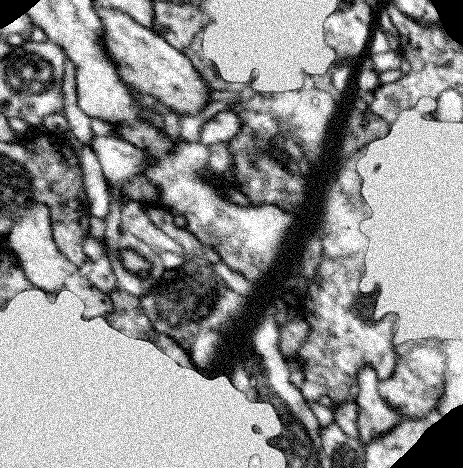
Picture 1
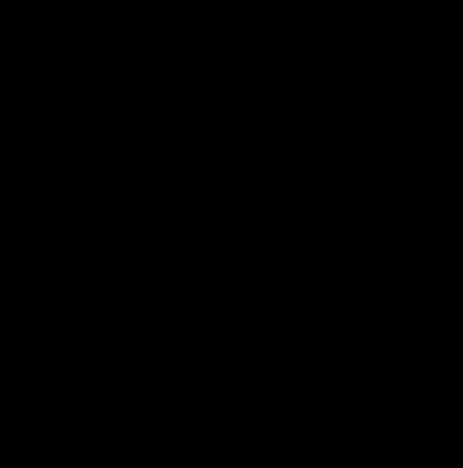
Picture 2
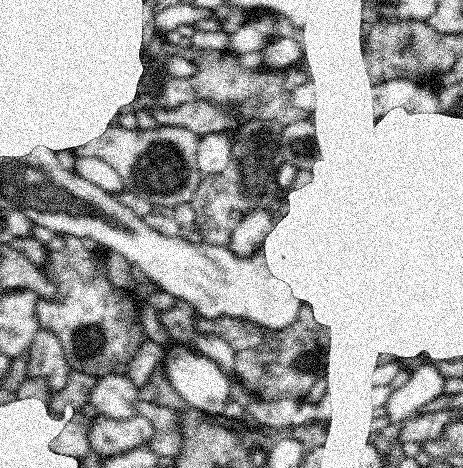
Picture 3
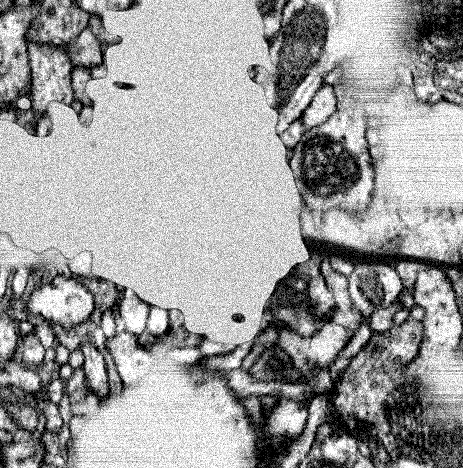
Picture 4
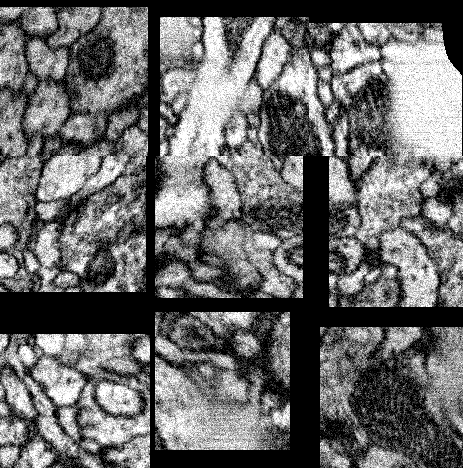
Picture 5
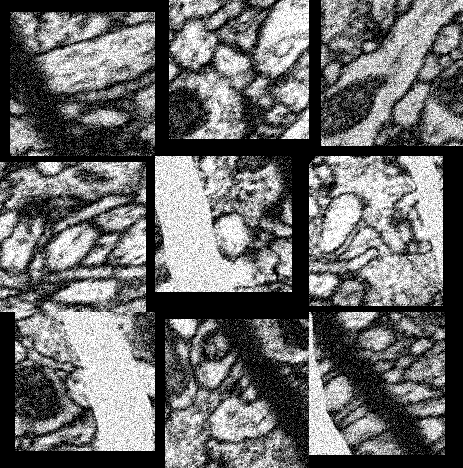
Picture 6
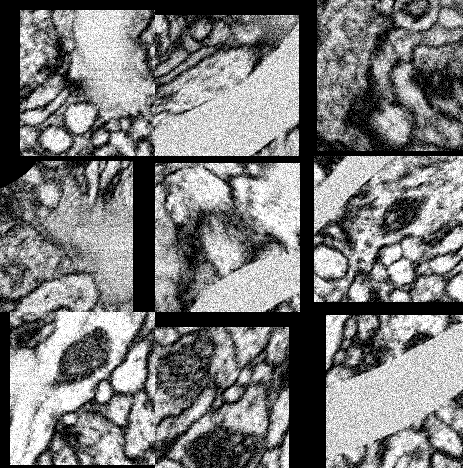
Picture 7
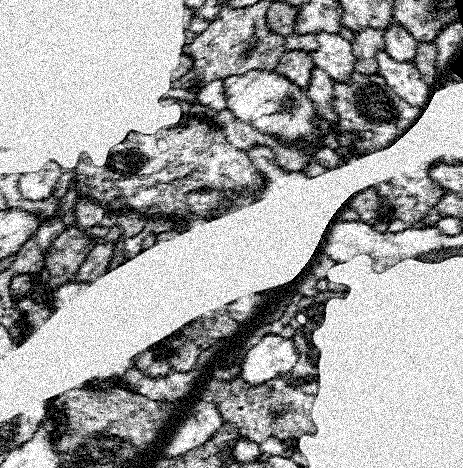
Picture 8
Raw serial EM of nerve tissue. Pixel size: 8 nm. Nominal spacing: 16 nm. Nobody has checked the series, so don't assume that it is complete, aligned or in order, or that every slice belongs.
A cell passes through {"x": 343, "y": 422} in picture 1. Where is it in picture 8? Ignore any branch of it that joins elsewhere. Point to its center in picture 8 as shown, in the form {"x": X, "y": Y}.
{"x": 449, "y": 205}

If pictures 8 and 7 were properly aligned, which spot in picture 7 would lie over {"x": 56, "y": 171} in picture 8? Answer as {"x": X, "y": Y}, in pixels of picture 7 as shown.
{"x": 343, "y": 257}

